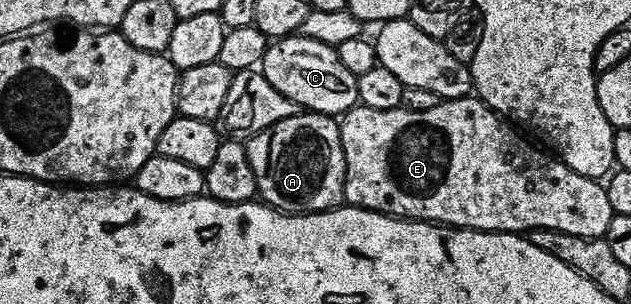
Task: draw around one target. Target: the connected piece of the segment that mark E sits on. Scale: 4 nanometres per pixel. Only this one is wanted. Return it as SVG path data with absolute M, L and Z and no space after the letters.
M478 97L462 99L445 99L433 109L411 111L407 107L393 109L373 109L356 105L343 112L339 123L341 145L345 153L345 185L344 200L352 207L363 207L366 211L380 211L383 215L393 215L401 219L417 219L425 223L438 223L448 227L469 227L473 231L509 231L512 233L528 233L533 230L555 230L565 234L575 234L583 239L598 239L606 236L612 209L609 205L606 186L602 182L585 177L573 169L569 169L554 154L548 153L542 146L534 147L526 134L518 135L516 128L508 120L488 107Z

